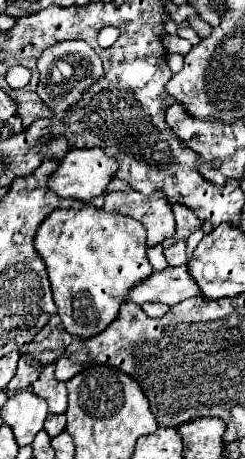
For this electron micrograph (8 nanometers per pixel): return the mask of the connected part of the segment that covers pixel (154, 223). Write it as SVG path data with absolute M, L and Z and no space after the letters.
M133 188L109 192L109 196L105 196L103 208L137 218L147 230L147 246L155 246L165 238L171 238L175 232L171 204L161 190L149 196L143 196Z

